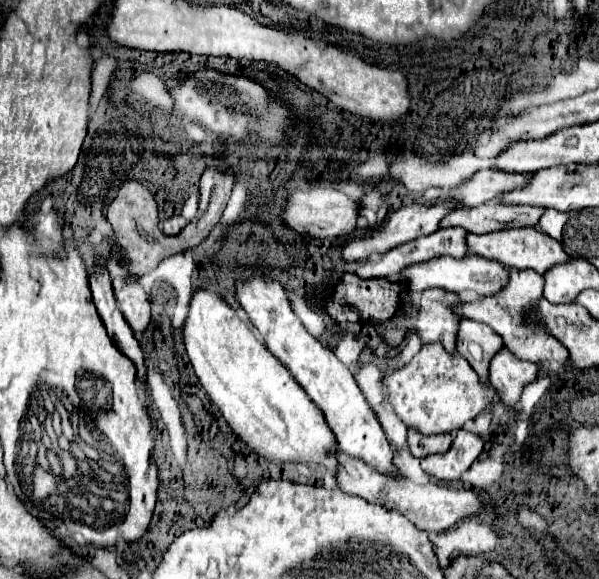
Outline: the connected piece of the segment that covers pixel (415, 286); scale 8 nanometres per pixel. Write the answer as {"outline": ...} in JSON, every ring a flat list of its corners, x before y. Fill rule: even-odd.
{"outline":[[468,255,464,259,436,257,436,259,430,259,430,261,402,269,402,273,396,281,404,283,404,293,420,293,426,289,440,287,444,291,454,291,461,301,475,301,480,297,498,293,508,281,508,271,502,265,498,265,498,261,482,259,478,255]]}

